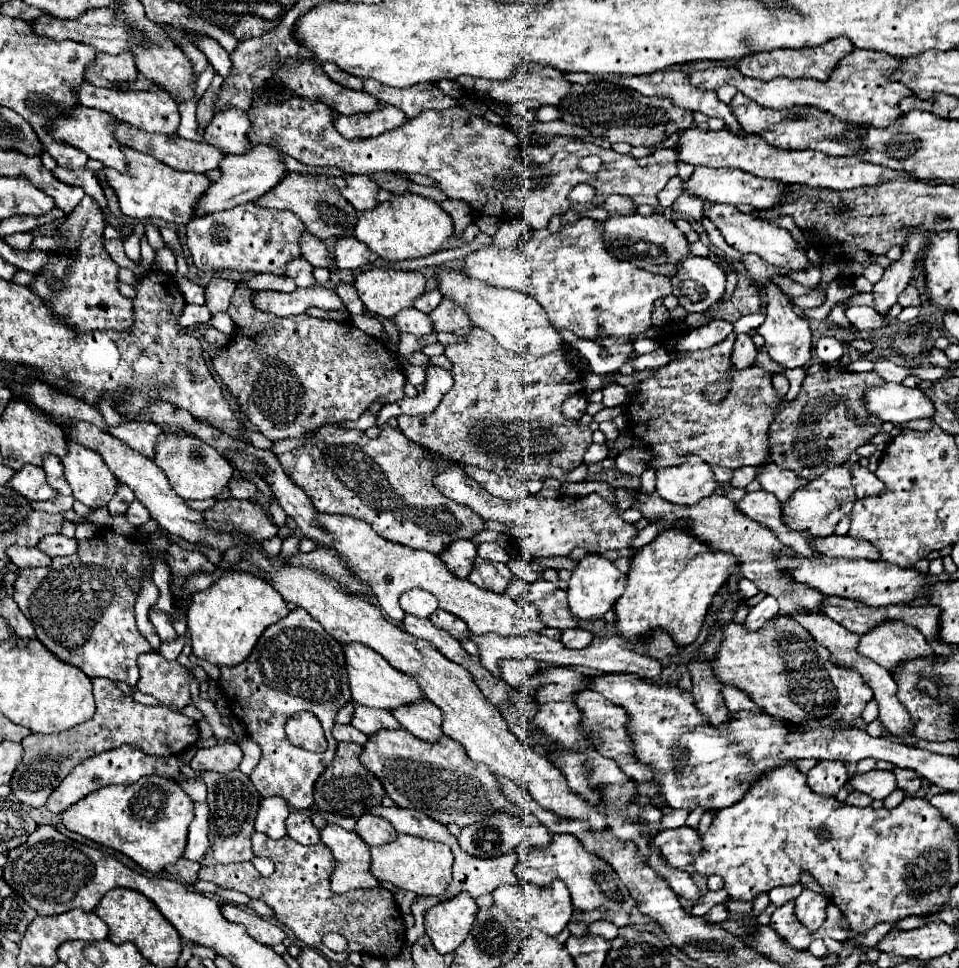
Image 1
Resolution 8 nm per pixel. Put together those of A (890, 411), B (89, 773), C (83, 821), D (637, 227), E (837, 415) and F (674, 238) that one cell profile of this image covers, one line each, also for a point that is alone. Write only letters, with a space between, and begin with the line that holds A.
A
B
C
D F
E

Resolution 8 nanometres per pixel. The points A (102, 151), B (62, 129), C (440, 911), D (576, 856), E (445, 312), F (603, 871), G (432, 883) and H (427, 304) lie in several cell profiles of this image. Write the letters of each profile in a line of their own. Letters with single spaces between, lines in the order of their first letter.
A B
C
D F
E
G
H

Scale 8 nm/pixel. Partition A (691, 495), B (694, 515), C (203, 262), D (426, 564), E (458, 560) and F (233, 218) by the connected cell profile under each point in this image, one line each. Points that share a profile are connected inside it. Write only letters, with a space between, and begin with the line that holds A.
A
B
C F
D
E

